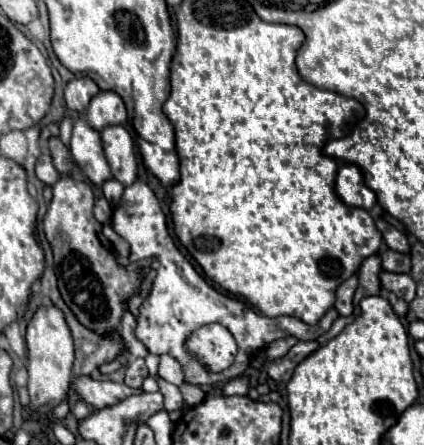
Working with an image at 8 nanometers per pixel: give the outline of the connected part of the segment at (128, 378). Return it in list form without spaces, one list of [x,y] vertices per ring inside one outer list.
[[[133,359],[127,367],[127,373],[125,373],[125,383],[131,385],[133,389],[135,387],[141,387],[145,377],[149,377],[149,371],[145,367],[145,361],[143,359]]]

